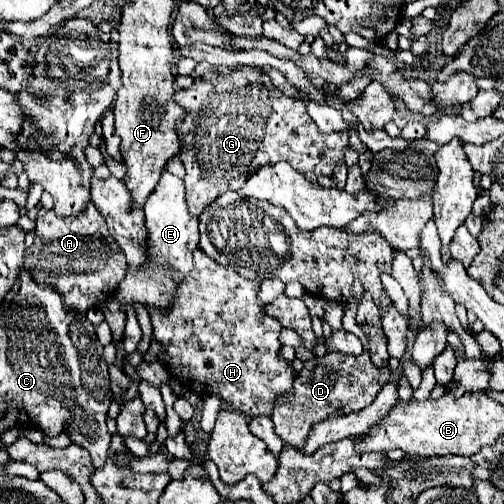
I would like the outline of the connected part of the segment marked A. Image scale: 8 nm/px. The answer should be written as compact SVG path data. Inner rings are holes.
M86 204L86 210L78 216L56 216L54 210L40 210L36 220L36 238L32 248L26 250L24 268L42 282L42 286L56 286L64 294L68 308L86 312L88 308L102 306L118 288L126 276L126 258L120 248L108 248L108 228L94 206Z

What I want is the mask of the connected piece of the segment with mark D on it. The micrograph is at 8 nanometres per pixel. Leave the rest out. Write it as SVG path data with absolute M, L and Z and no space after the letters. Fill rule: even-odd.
M370 350L362 352L360 356L328 352L322 358L304 362L304 370L296 376L296 394L292 394L292 398L280 398L280 402L274 406L272 422L276 434L284 440L284 444L302 450L314 424L330 416L360 412L362 408L370 406L382 386L390 380L390 374L390 366L378 368L372 364Z

